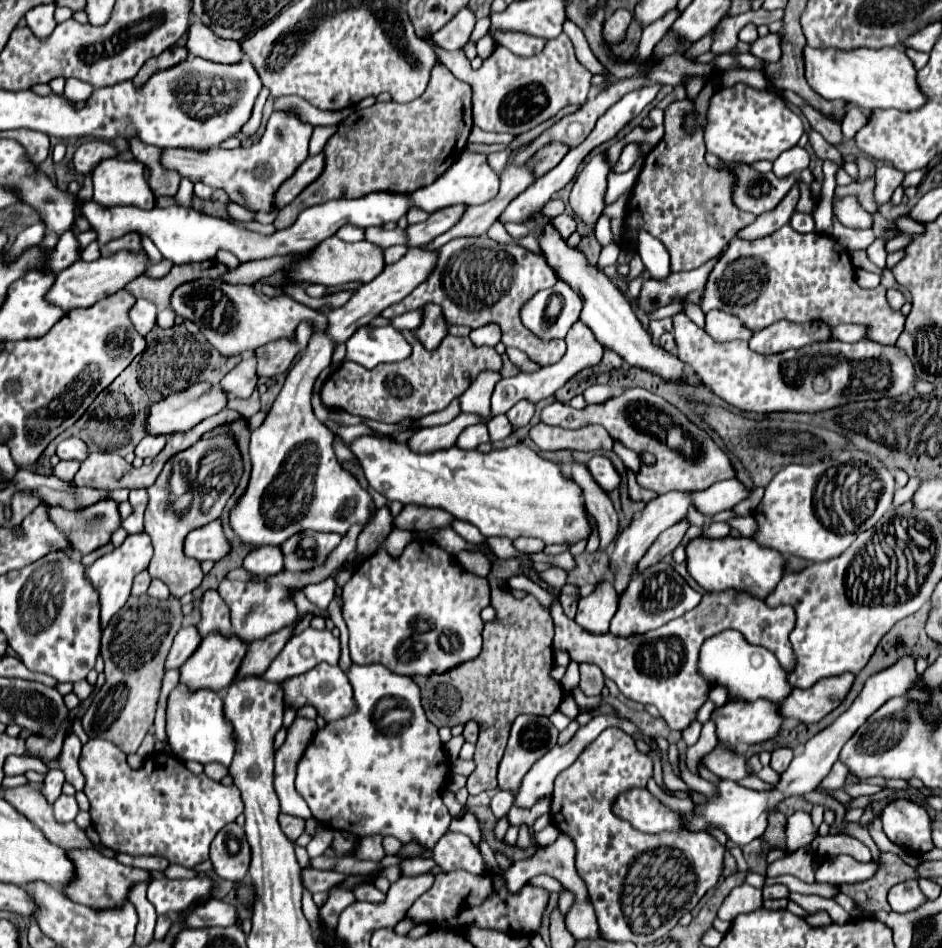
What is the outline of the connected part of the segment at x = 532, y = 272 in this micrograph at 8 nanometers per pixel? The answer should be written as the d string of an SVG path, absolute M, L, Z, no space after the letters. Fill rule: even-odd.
M487 236L457 238L439 250L437 264L427 276L427 280L421 282L407 298L385 308L381 316L391 320L419 306L437 304L441 306L443 316L447 318L447 324L469 326L469 328L497 324L501 328L501 342L505 346L519 348L533 362L541 366L549 366L559 362L559 358L565 354L565 342L561 340L541 342L539 338L535 338L521 324L519 310L533 294L555 286L555 282L557 278L541 254L533 254L517 244L497 244Z

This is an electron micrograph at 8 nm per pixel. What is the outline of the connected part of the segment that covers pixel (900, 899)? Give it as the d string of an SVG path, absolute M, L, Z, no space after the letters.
M907 880L903 884L895 884L891 890L889 890L889 906L899 912L899 914L905 914L905 912L911 912L915 908L919 908L921 904L925 904L925 896L923 892L919 890L917 882L915 880Z

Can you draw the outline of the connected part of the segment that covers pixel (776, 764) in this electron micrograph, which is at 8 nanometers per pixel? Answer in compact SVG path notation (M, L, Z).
M777 748L777 750L773 750L773 754L771 754L771 768L773 768L777 774L783 774L783 770L787 770L791 758L793 758L793 750L791 750L791 748Z

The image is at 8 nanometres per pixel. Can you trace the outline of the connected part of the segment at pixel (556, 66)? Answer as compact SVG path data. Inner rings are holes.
M567 34L547 41L545 50L535 58L519 58L511 50L497 46L495 52L483 60L479 70L473 70L463 50L447 52L435 48L439 60L463 82L473 88L473 120L475 126L489 132L519 130L519 134L551 120L561 108L569 104L583 104L589 92L591 72L575 58L573 44Z

